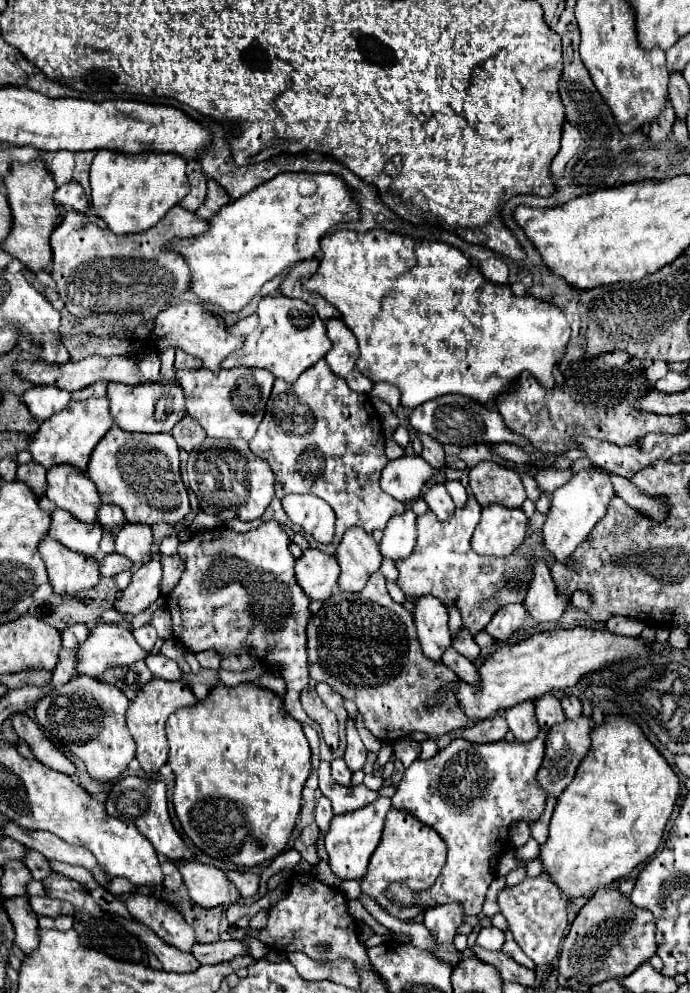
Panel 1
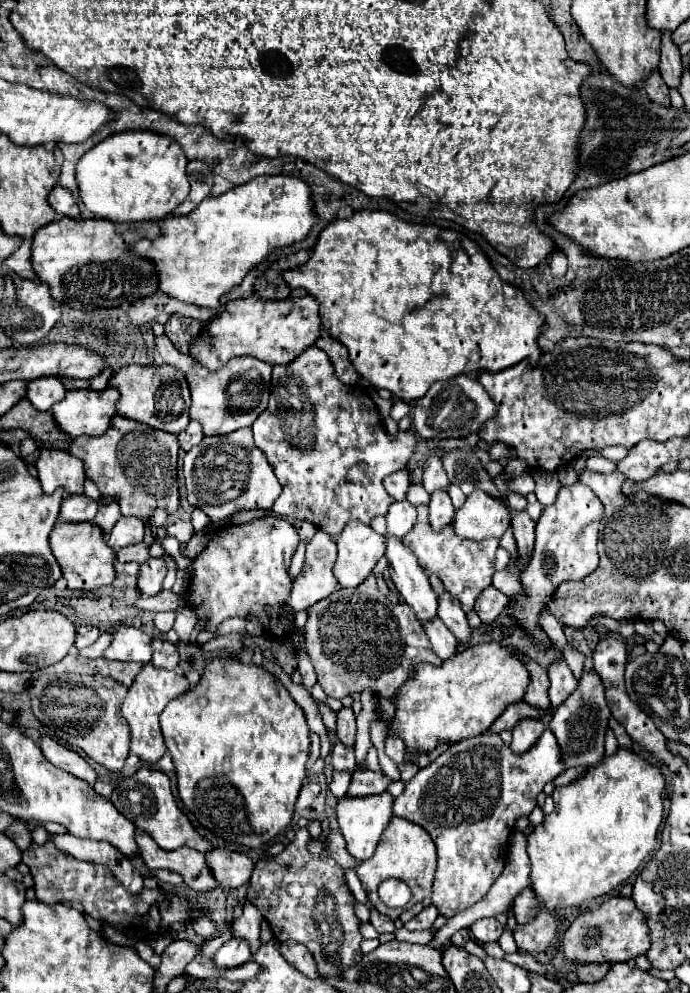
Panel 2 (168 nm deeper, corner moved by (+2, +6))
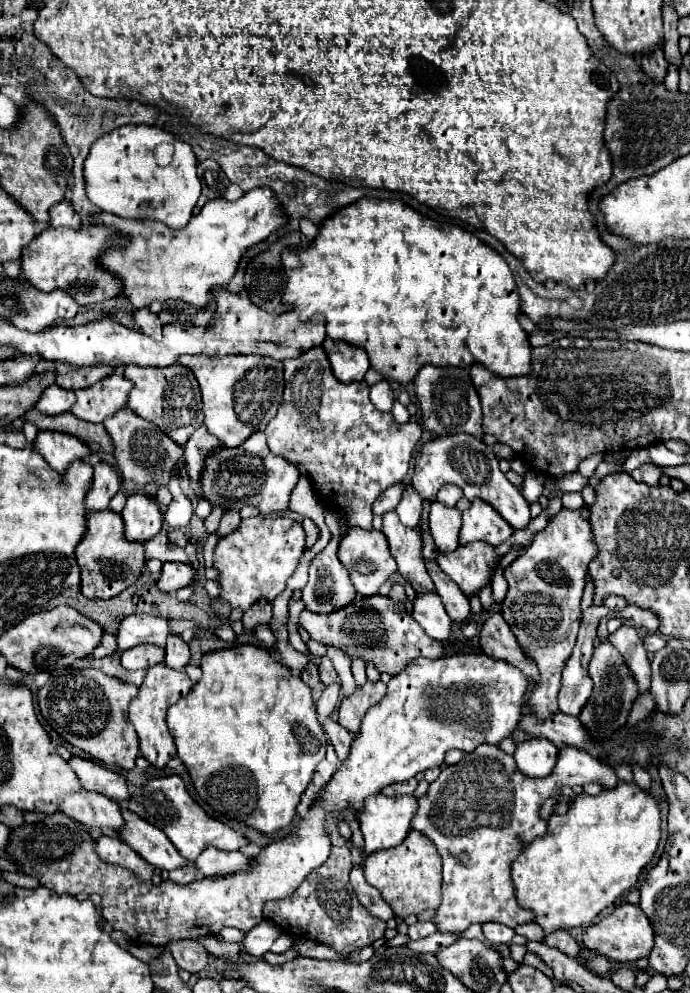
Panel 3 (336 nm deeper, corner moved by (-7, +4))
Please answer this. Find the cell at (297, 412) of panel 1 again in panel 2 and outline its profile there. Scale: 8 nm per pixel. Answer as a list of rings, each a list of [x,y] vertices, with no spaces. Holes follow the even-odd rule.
[[[317,346],[303,350],[303,354],[299,354],[299,358],[295,358],[295,362],[289,362],[287,366],[273,366],[269,406],[253,422],[253,436],[257,448],[265,452],[277,480],[283,486],[281,496],[271,508],[275,514],[295,520],[307,520],[333,538],[339,536],[349,520],[369,524],[371,518],[387,514],[393,498],[385,492],[383,478],[407,466],[417,440],[413,430],[399,430],[395,436],[389,436],[375,404],[363,392],[367,390],[359,384],[347,386],[339,382],[339,378],[335,378],[333,374],[331,362],[327,360],[327,354],[323,354],[323,350],[319,350]]]

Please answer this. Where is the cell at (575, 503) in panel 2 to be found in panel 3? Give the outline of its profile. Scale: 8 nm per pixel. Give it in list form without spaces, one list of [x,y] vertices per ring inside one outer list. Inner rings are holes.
[[[588,504],[580,510],[562,508],[548,526],[534,536],[532,546],[504,570],[508,594],[502,602],[502,616],[520,640],[520,646],[540,668],[540,684],[534,686],[526,700],[530,712],[538,718],[548,718],[558,712],[556,694],[560,690],[562,668],[576,642],[588,566],[598,556],[592,524],[584,518],[584,510],[588,510]]]

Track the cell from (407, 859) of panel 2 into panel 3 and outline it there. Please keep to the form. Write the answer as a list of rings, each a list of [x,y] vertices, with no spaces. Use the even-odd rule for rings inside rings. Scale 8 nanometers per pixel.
[[[410,830],[408,838],[400,846],[376,852],[376,856],[368,856],[364,860],[366,882],[382,894],[382,898],[390,904],[398,920],[404,920],[410,914],[418,916],[422,910],[440,906],[442,896],[440,872],[442,872],[442,858],[436,852],[436,846],[432,844],[432,840],[428,840],[428,836],[416,830]]]

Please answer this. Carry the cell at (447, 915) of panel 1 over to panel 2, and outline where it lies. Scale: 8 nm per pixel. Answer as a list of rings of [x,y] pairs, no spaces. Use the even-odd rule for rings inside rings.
[[[431,904],[431,906],[425,906],[419,914],[415,914],[415,916],[405,924],[405,928],[407,928],[407,930],[423,930],[423,928],[431,928],[437,916],[439,916],[439,912],[435,910],[433,904]]]

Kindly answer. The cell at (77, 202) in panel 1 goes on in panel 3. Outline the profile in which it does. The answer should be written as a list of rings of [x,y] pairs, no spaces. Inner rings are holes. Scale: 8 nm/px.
[[[62,200],[50,208],[50,226],[54,226],[54,228],[68,226],[68,228],[78,230],[80,228],[80,216],[76,214],[76,210],[72,208],[72,204],[68,200]]]

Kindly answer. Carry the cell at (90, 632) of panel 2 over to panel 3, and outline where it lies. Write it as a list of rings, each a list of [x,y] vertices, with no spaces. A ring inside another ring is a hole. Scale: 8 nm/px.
[[[104,634],[104,636],[102,636],[102,642],[100,642],[98,648],[102,650],[102,654],[98,654],[98,658],[116,652],[116,636],[114,636],[114,634]]]

